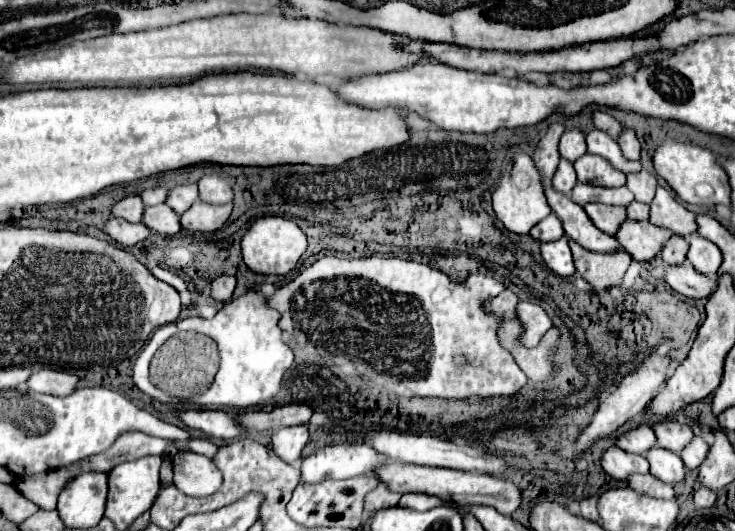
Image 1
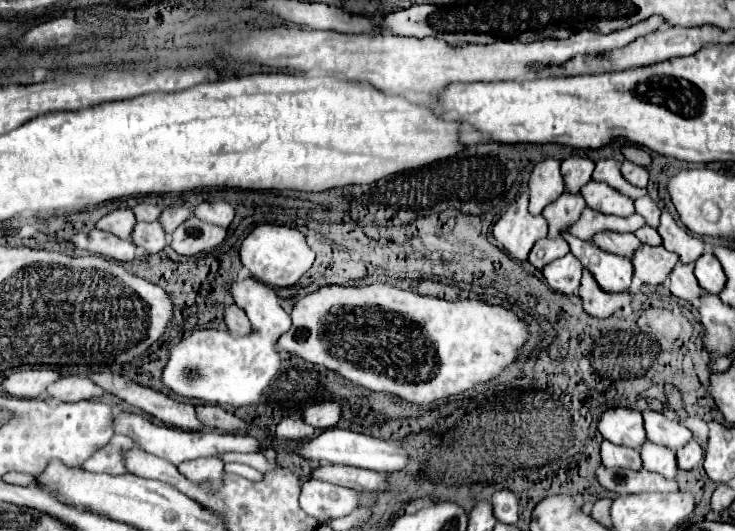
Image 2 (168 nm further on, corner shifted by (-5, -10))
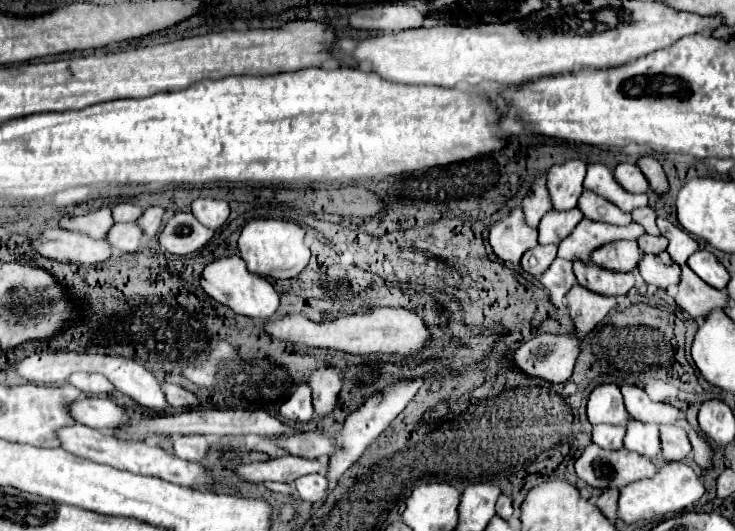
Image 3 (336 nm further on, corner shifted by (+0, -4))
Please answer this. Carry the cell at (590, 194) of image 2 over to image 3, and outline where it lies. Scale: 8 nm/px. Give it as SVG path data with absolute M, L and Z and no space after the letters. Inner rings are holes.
M584 190L580 194L578 208L582 210L582 214L586 218L598 220L598 222L624 226L624 224L628 224L632 220L632 216L628 212L622 212L618 206L614 206L606 198L600 198L600 194L594 194L594 192L588 192L588 190Z

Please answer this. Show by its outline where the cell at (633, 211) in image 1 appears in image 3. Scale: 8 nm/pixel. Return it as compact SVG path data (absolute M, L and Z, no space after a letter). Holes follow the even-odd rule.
M642 234L636 242L638 242L640 250L644 250L648 254L658 254L658 252L666 250L666 246L668 246L668 240L664 236L650 236L650 234Z

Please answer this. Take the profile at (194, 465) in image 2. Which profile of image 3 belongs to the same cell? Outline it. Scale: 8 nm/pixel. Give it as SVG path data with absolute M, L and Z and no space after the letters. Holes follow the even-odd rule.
M176 436L174 438L174 454L184 460L204 460L210 450L206 436Z

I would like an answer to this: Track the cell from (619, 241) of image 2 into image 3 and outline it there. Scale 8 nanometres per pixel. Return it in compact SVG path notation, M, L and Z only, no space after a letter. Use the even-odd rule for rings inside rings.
M624 240L624 242L610 242L608 246L600 246L600 250L594 250L592 262L610 270L630 272L636 270L640 256L642 254L638 244L634 240Z

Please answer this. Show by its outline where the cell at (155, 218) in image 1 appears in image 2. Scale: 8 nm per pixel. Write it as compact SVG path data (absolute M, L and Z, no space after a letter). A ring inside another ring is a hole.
M141 222L133 228L131 242L147 254L157 254L165 248L165 232L159 222Z

